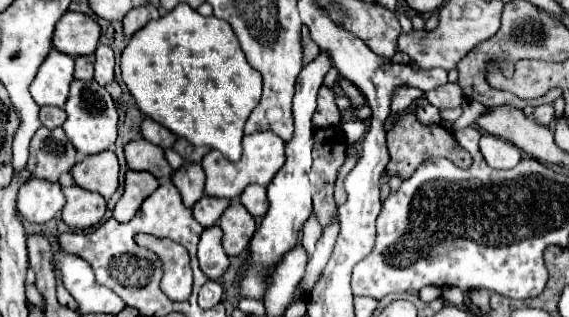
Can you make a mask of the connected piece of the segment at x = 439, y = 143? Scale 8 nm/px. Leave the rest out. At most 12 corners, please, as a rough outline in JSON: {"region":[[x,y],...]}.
{"region":[[409,111],[387,131],[387,175],[407,179],[429,157],[471,155],[441,125]]}

